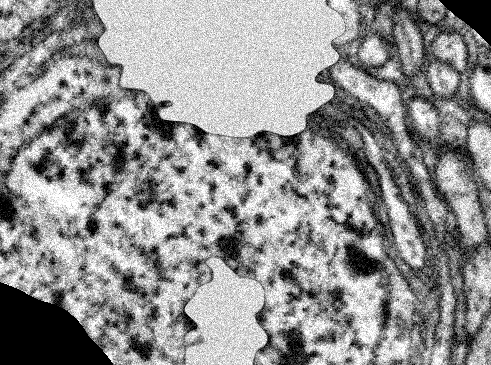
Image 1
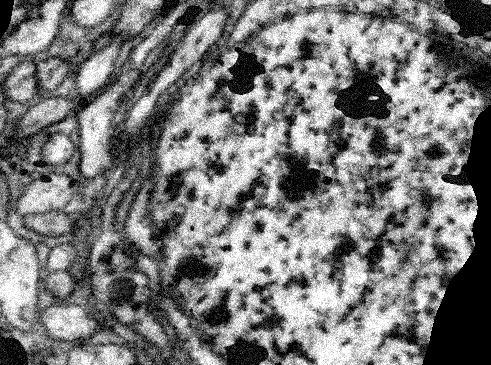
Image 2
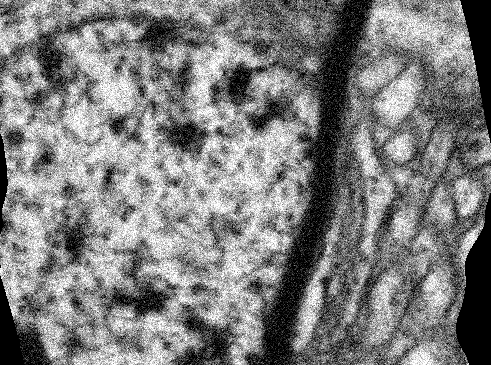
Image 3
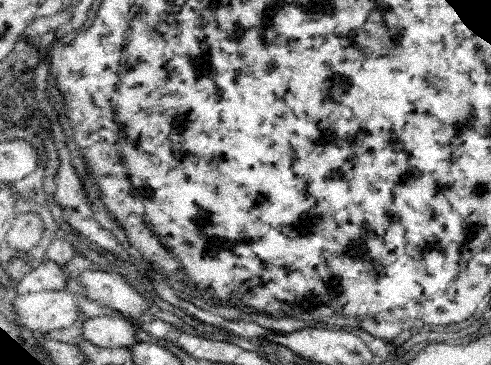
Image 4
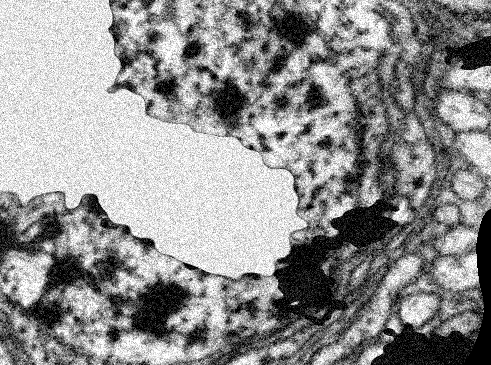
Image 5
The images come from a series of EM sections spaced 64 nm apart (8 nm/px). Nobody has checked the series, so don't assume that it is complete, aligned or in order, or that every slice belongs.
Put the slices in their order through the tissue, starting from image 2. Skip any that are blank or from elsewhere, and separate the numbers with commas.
2, 1, 3, 5, 4

